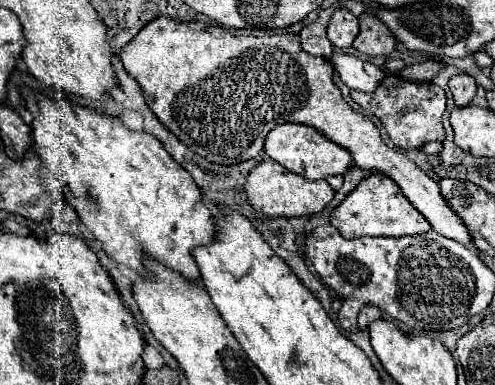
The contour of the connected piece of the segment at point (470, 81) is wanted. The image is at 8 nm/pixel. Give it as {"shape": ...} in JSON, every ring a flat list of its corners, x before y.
{"shape":[[461,73,461,75,455,75,449,79,449,89,453,93,453,99,455,99,455,105,457,107,465,107,471,103,471,99,475,97,477,93,477,83,471,75,467,73]]}

